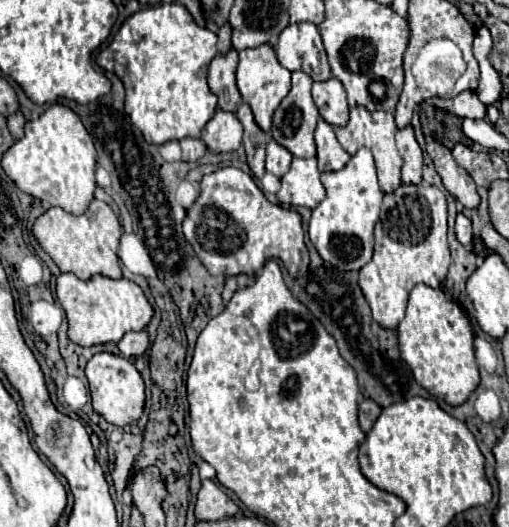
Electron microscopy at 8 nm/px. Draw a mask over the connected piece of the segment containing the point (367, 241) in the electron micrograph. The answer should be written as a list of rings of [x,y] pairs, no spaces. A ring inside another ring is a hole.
[[[358,149],[344,169],[338,173],[322,173],[320,179],[326,187],[326,199],[312,211],[308,227],[310,241],[324,261],[342,271],[358,271],[372,259],[374,225],[378,221],[384,197],[376,179],[374,157],[368,149]]]

